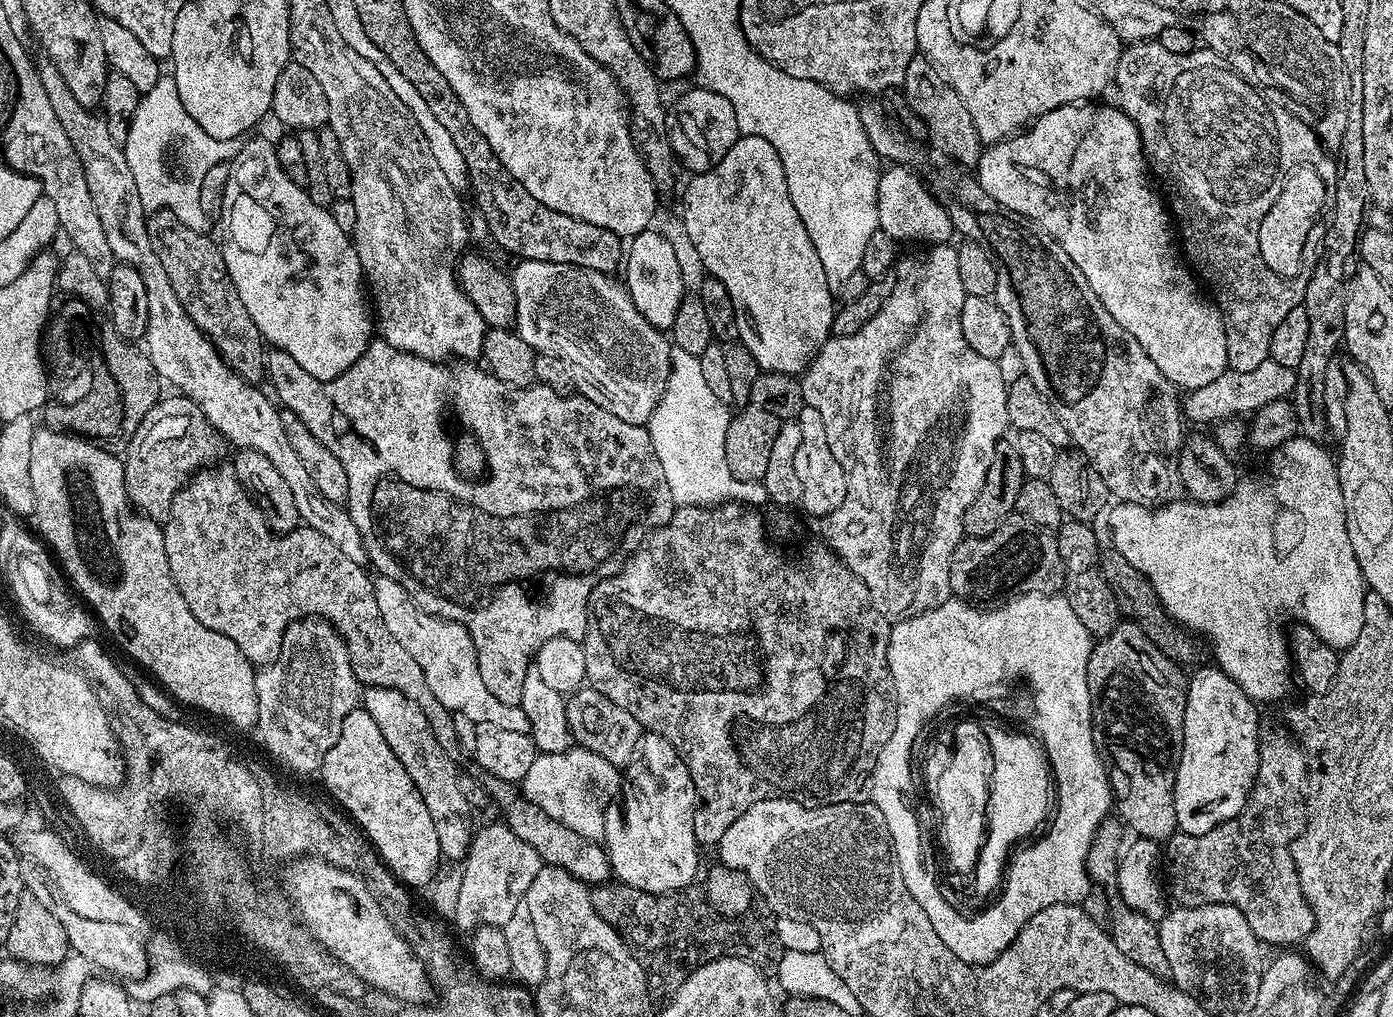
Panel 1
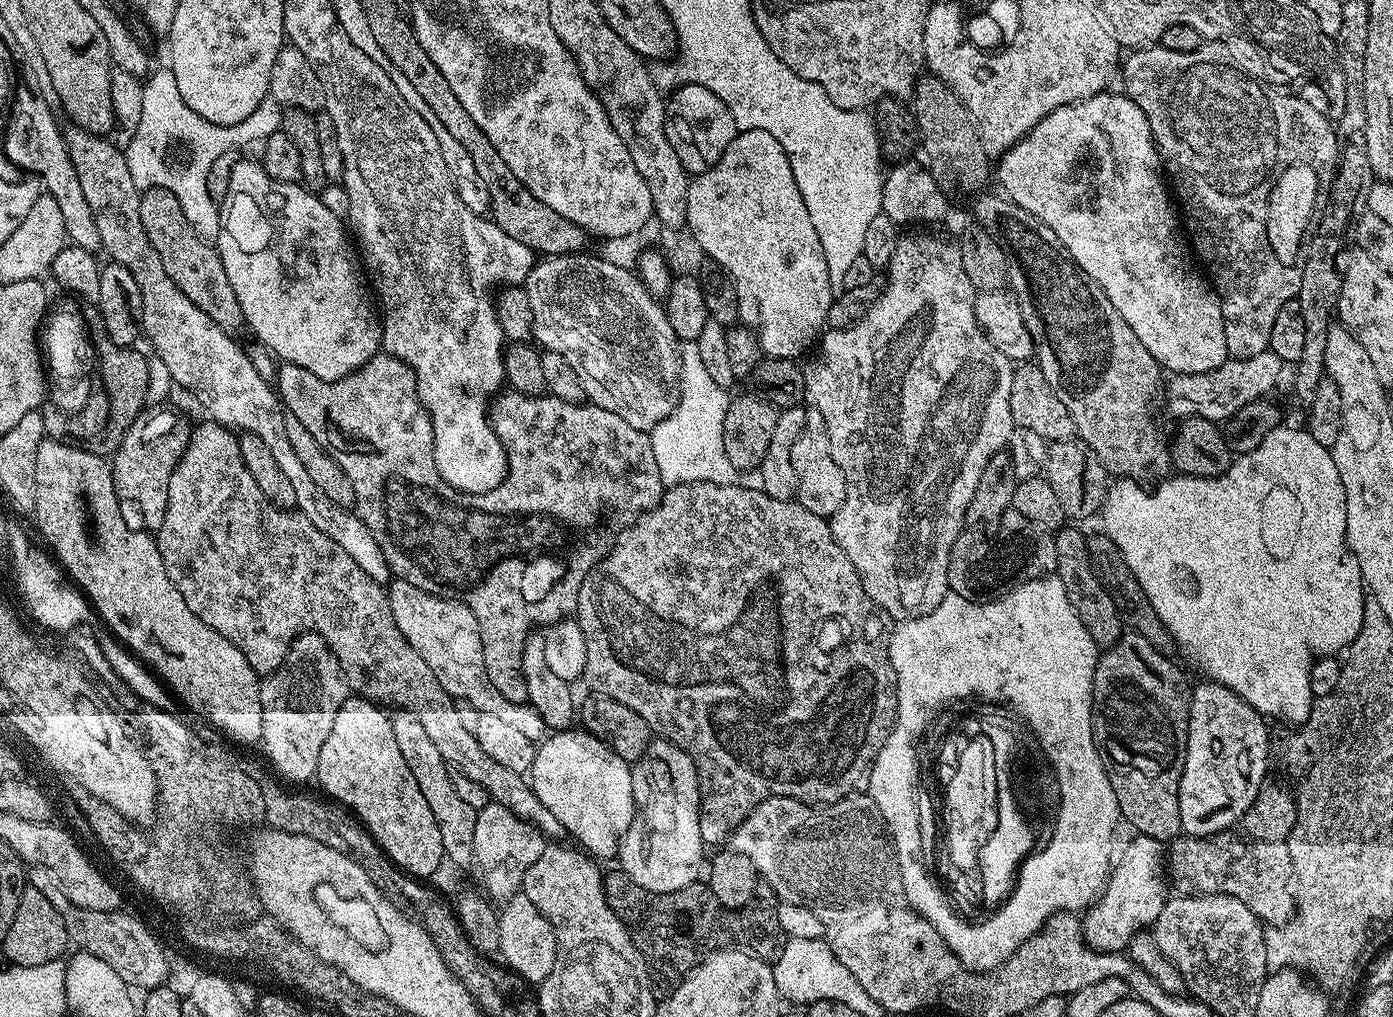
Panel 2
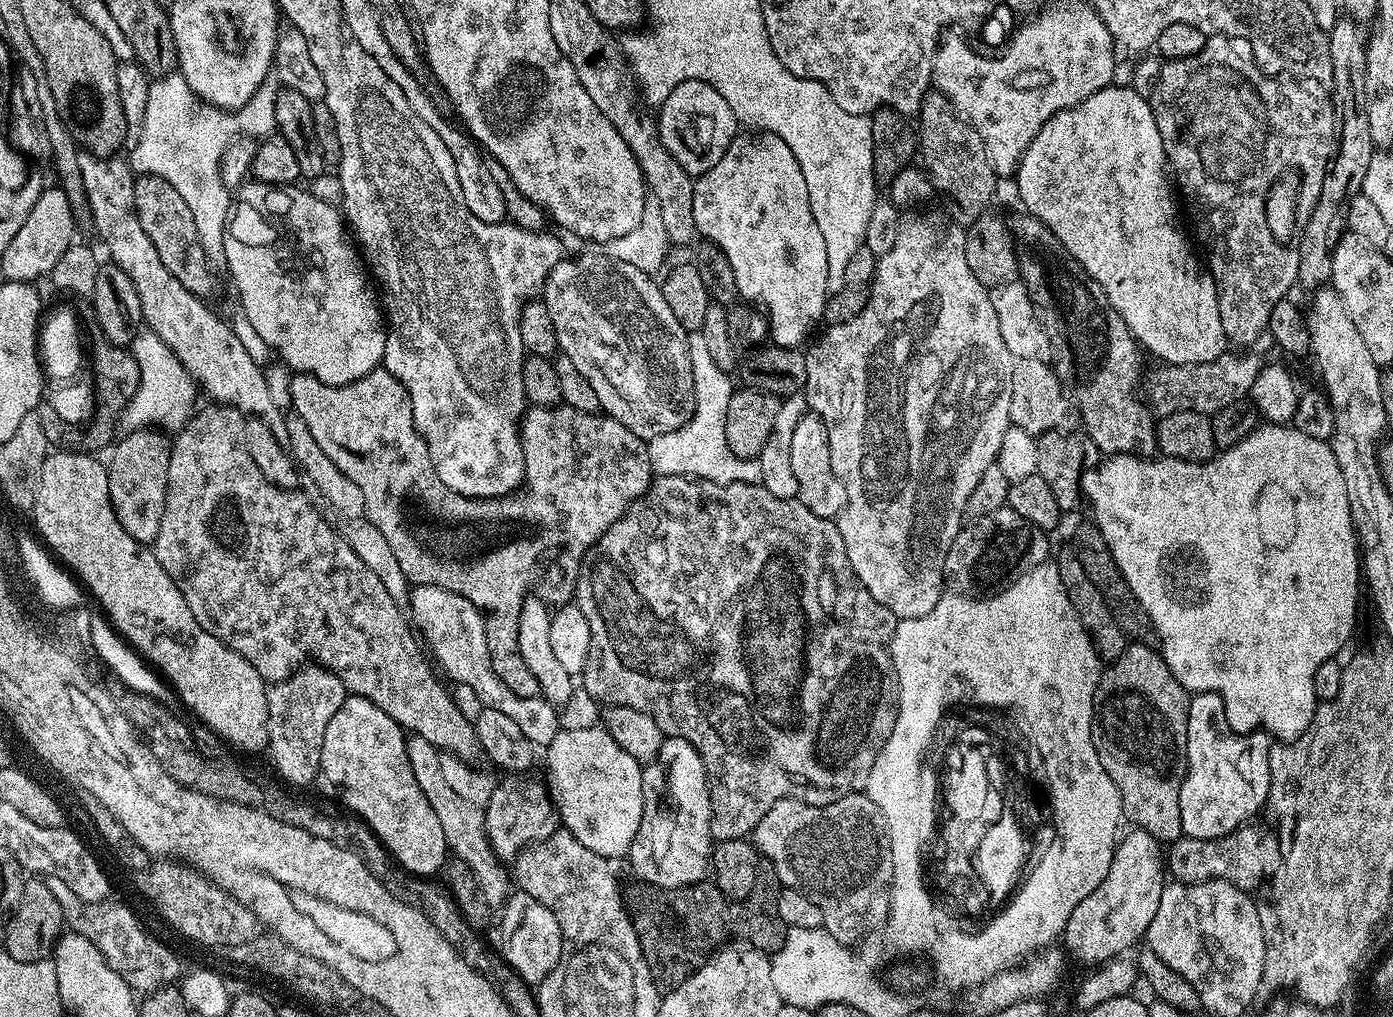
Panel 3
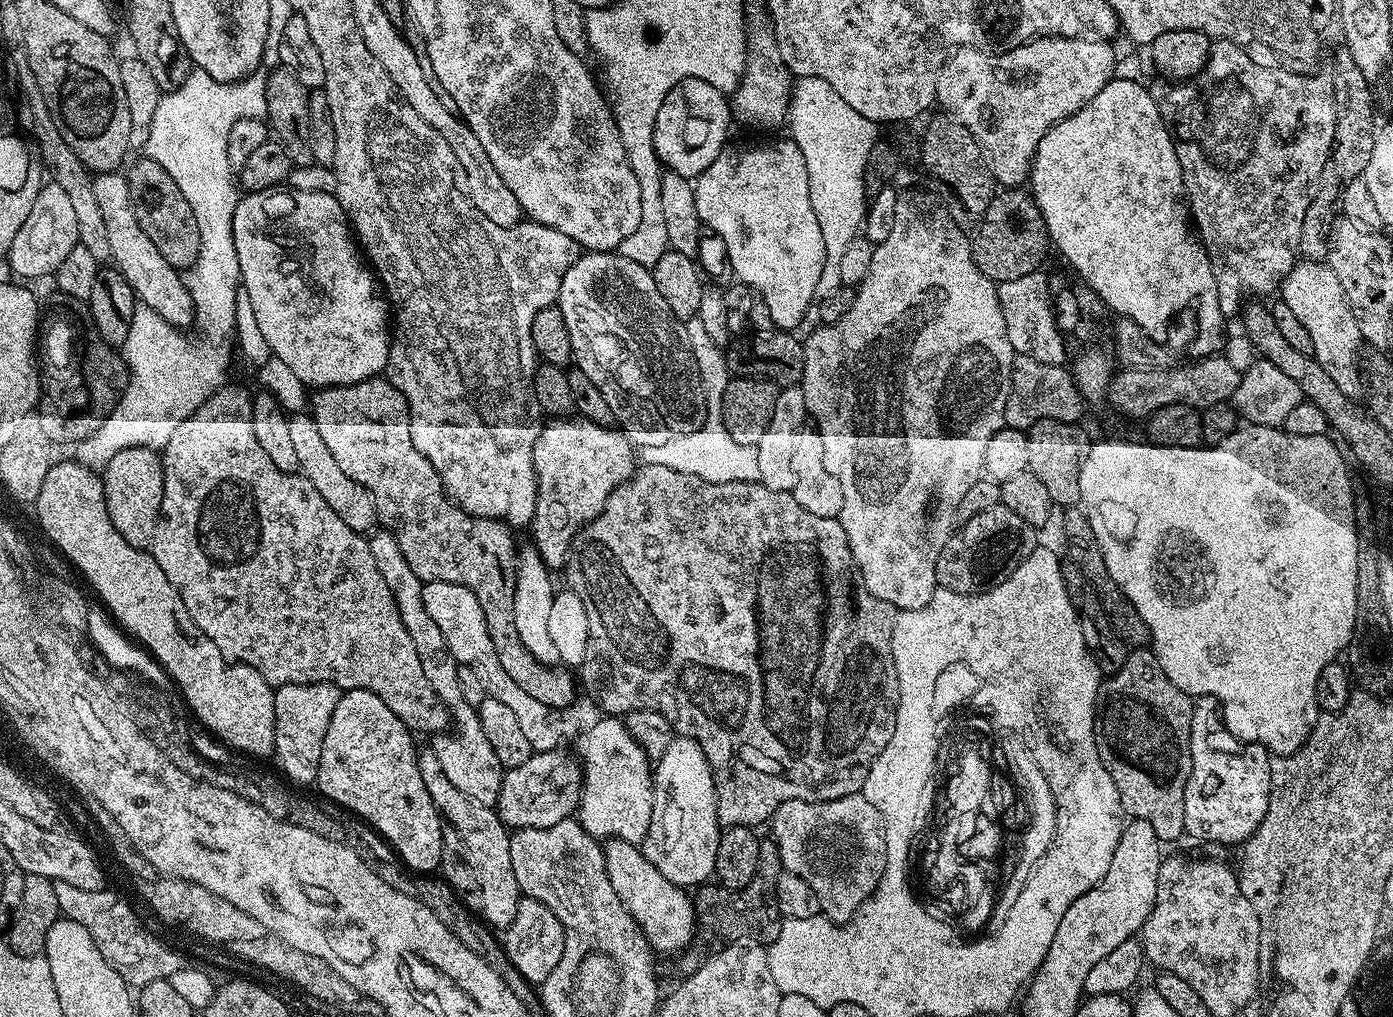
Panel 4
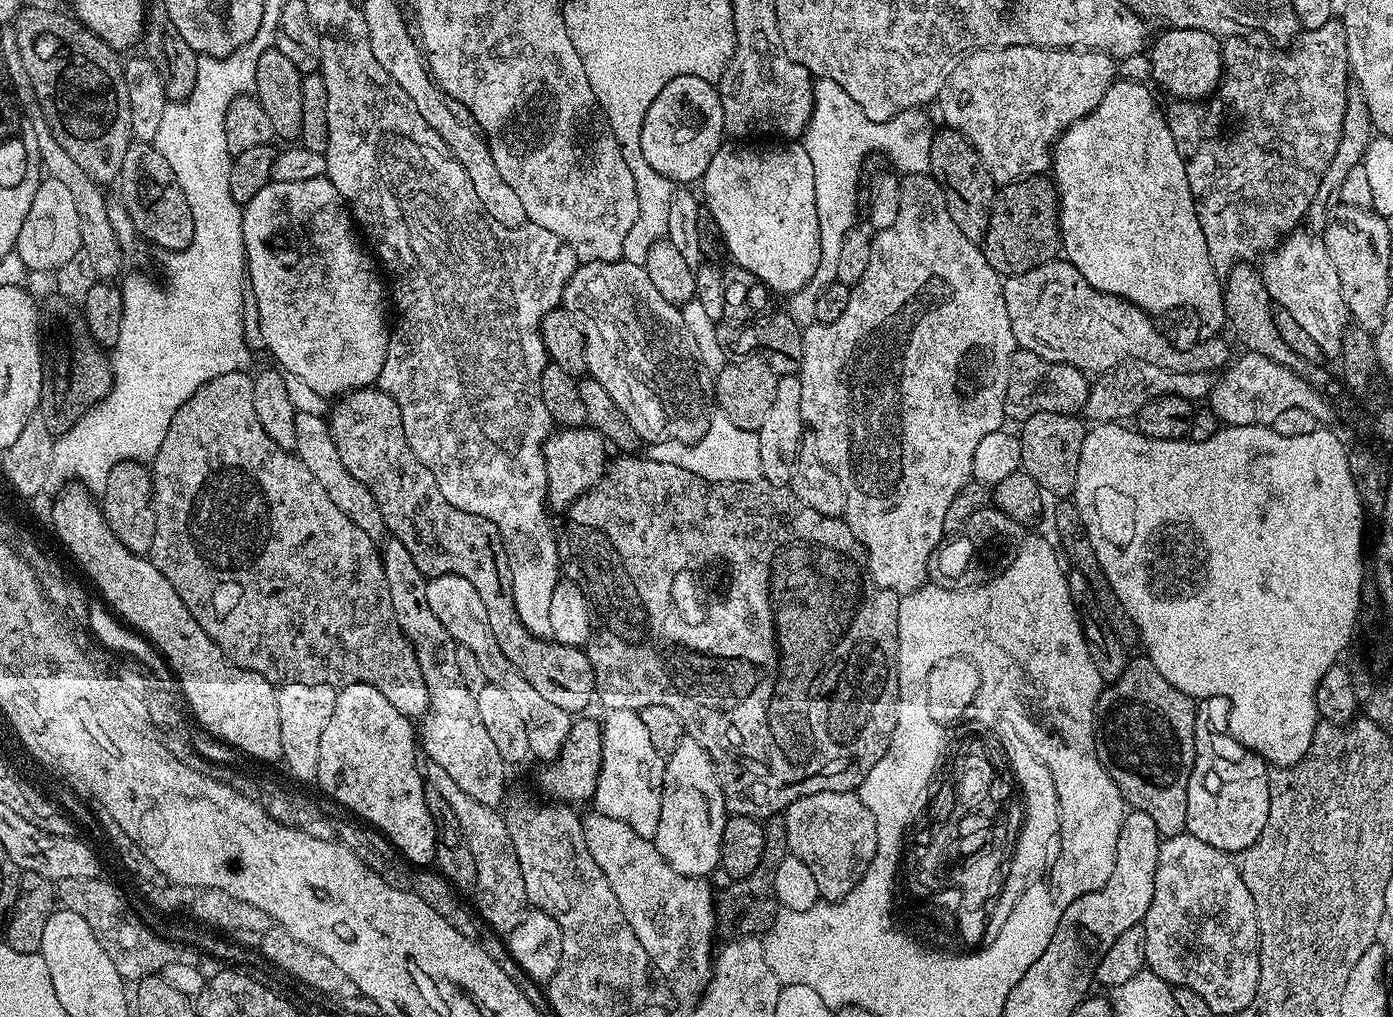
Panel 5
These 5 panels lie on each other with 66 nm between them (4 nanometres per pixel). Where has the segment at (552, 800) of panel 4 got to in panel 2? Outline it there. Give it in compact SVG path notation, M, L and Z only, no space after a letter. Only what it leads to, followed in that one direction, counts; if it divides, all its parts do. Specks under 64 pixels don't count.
M489 802L479 809L474 822L475 867L480 867L484 879L483 891L493 901L505 902L517 895L524 887L524 875L538 858L542 858L546 847L546 837L534 825L520 820L506 806Z

